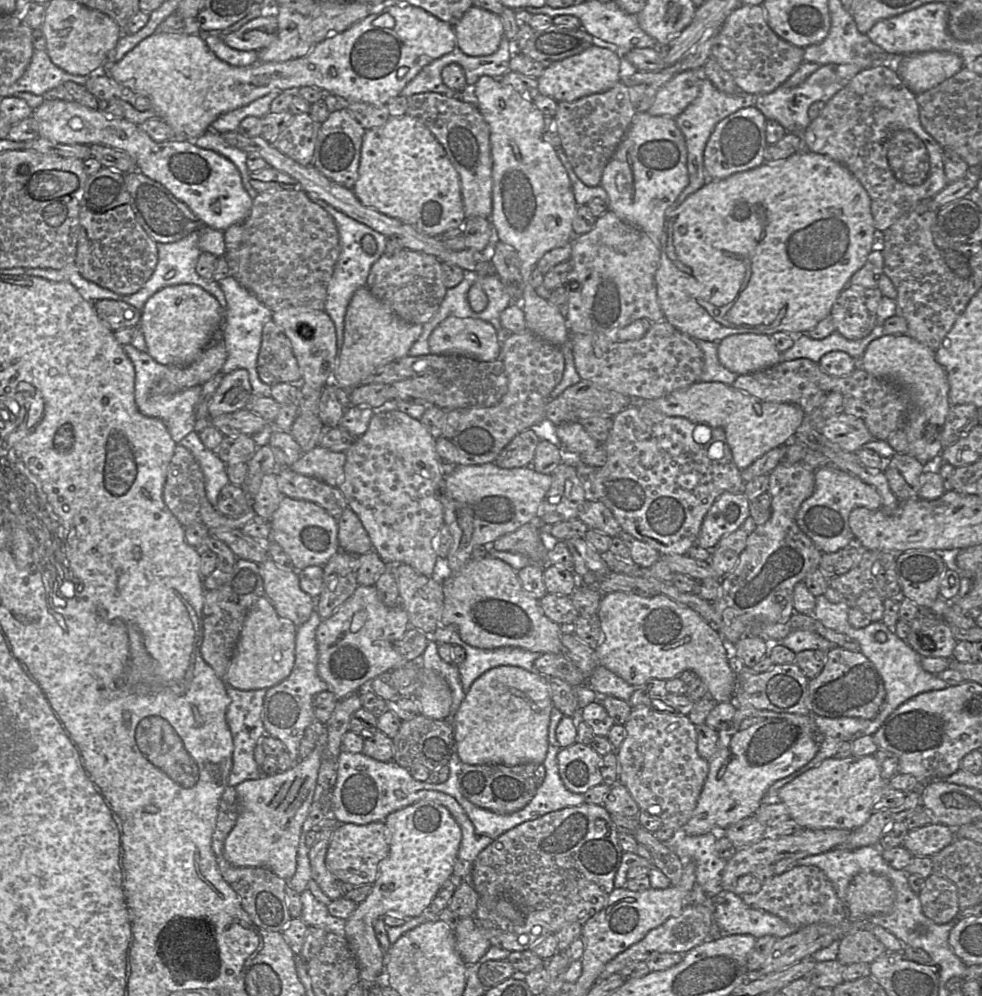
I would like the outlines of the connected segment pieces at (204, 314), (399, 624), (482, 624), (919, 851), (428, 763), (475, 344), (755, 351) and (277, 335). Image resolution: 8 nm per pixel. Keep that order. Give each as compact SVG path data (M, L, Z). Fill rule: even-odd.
M178 284L160 289L146 301L137 327L156 362L186 367L221 336L224 319L225 310L213 295L195 284Z
M359 585L353 594L328 618L321 621L316 631L318 649L317 671L319 676L327 683L328 690L340 700L357 692L376 676L383 672L392 671L403 667L406 661L399 653L399 642L410 627L406 611L401 604L394 607L386 606L379 598L375 585ZM360 610L367 612L367 620L357 632L350 629L353 615Z
M491 556L470 559L459 571L443 579L442 590L444 602L439 625L454 627L465 643L487 650L518 647L531 652L562 653L561 636L565 628L545 615L540 601L523 589L517 571L504 561Z
M928 824L909 831L902 846L913 857L931 857L953 842L956 829L943 824Z
M421 714L410 720L401 722L394 742L393 761L399 766L409 769L415 764L425 766L430 772L448 765L455 752L454 726L451 720L436 720Z
M449 316L428 338L430 353L457 354L489 362L501 356L502 342L494 326L475 318Z
M743 333L720 341L718 358L731 372L746 375L779 364L782 353L777 350L771 336Z
M273 319L263 326L257 371L261 381L269 386L282 382L299 385L302 381L291 343Z

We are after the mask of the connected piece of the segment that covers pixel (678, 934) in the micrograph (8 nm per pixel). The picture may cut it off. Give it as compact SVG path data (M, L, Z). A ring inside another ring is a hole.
M694 904L687 905L680 916L672 917L661 926L650 930L642 940L610 960L600 974L599 980L604 980L614 973L619 973L625 966L632 962L647 961L649 958L655 958L663 953L686 954L691 949L711 939L710 929L712 922L713 915L711 915L709 909L695 906Z

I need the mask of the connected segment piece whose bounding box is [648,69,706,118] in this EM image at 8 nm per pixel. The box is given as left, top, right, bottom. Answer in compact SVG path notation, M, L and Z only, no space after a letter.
M702 69L676 74L657 91L648 113L652 116L676 118L696 99L704 78Z

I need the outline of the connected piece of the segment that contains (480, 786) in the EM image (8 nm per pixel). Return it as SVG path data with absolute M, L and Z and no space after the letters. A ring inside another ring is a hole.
M462 763L458 781L461 794L472 804L501 815L508 815L523 809L535 796L535 763L517 766L469 765Z

